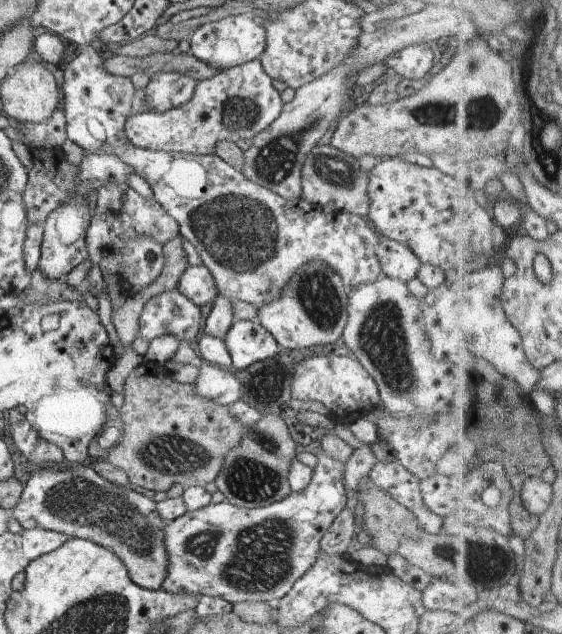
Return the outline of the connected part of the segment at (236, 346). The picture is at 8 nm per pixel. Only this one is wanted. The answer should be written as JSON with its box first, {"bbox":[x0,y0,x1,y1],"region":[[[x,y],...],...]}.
{"bbox":[224,319,281,370],"region":[[[258,319],[234,321],[224,340],[233,370],[244,369],[281,353],[279,343],[264,329]]]}

